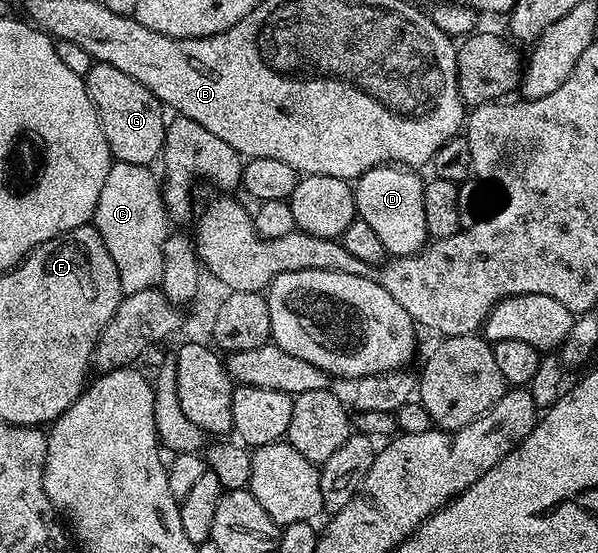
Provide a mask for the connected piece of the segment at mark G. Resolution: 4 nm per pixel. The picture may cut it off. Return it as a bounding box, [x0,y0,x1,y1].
[85,62,168,167]

